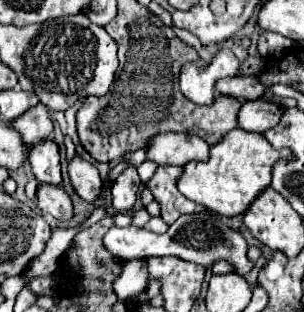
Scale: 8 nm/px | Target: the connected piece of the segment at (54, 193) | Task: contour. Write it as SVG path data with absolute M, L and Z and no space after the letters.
M40 183L36 191L36 205L42 213L48 213L58 221L68 221L72 217L72 201L60 185Z

